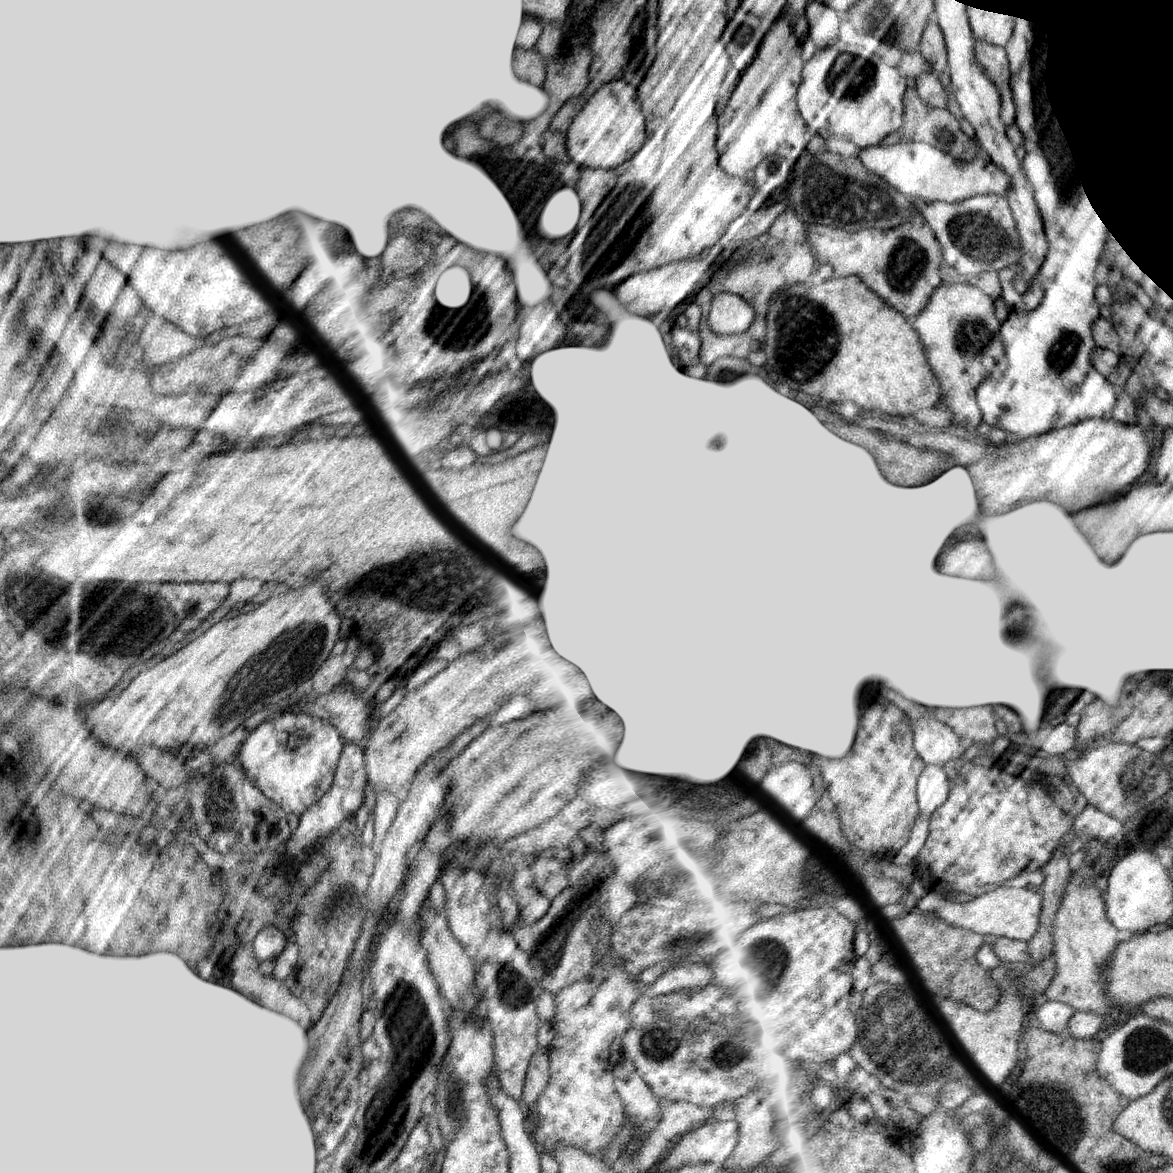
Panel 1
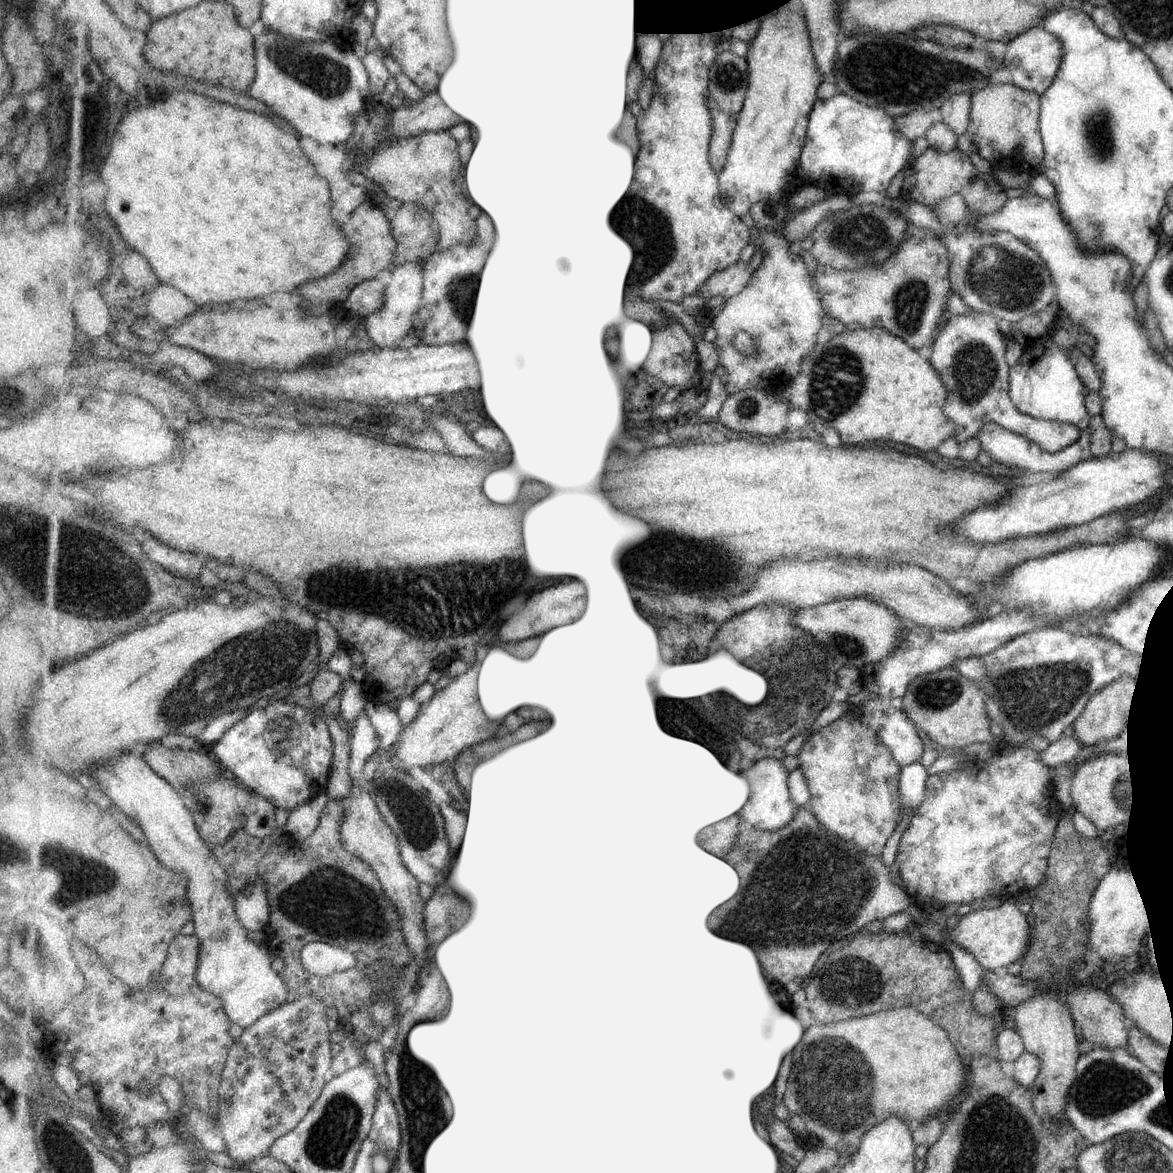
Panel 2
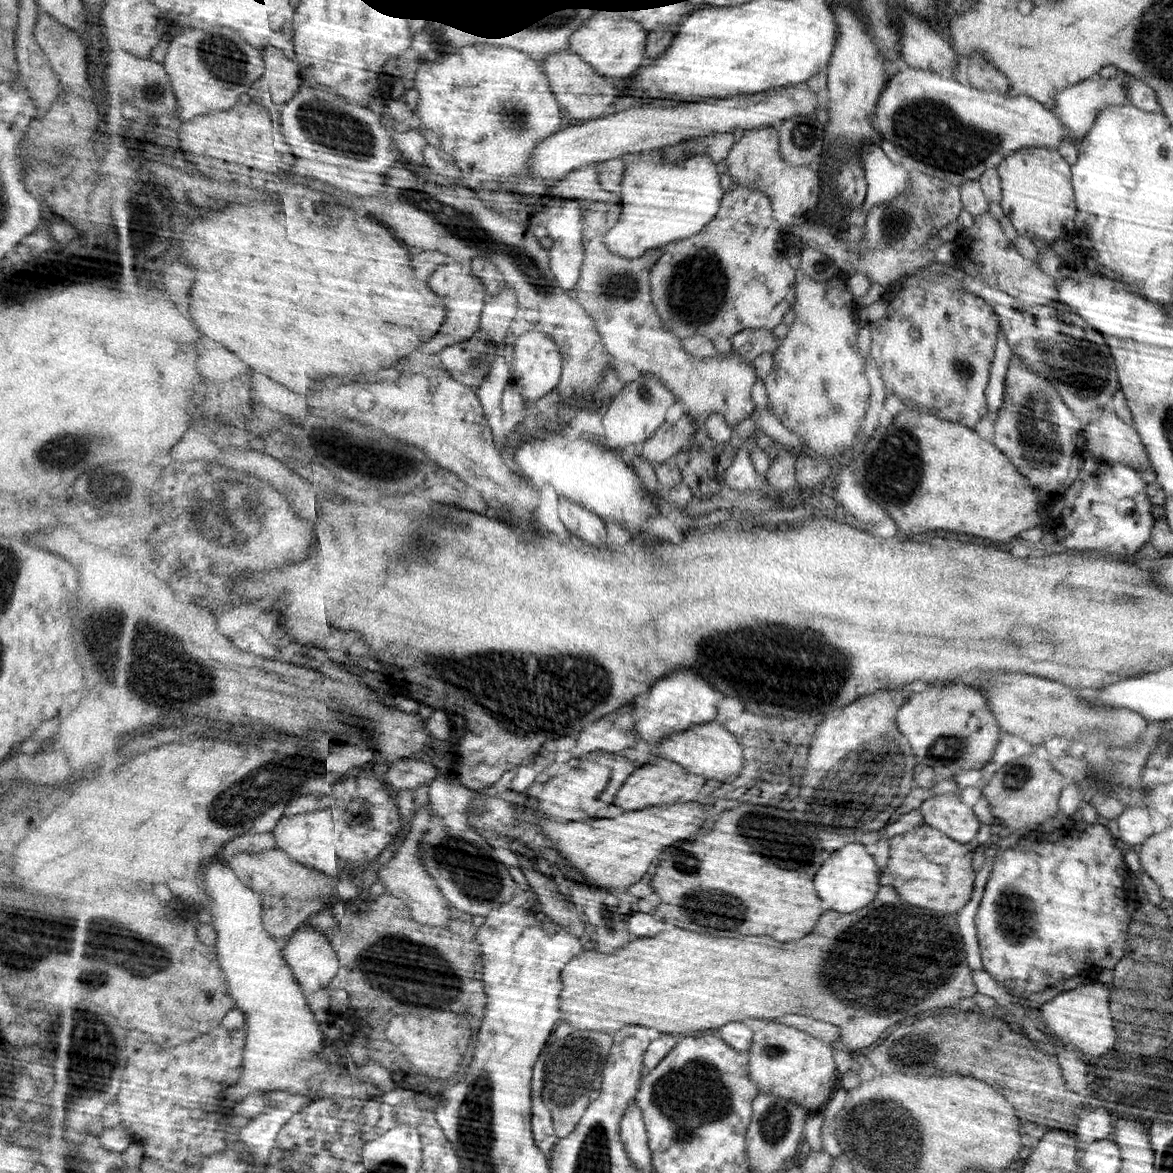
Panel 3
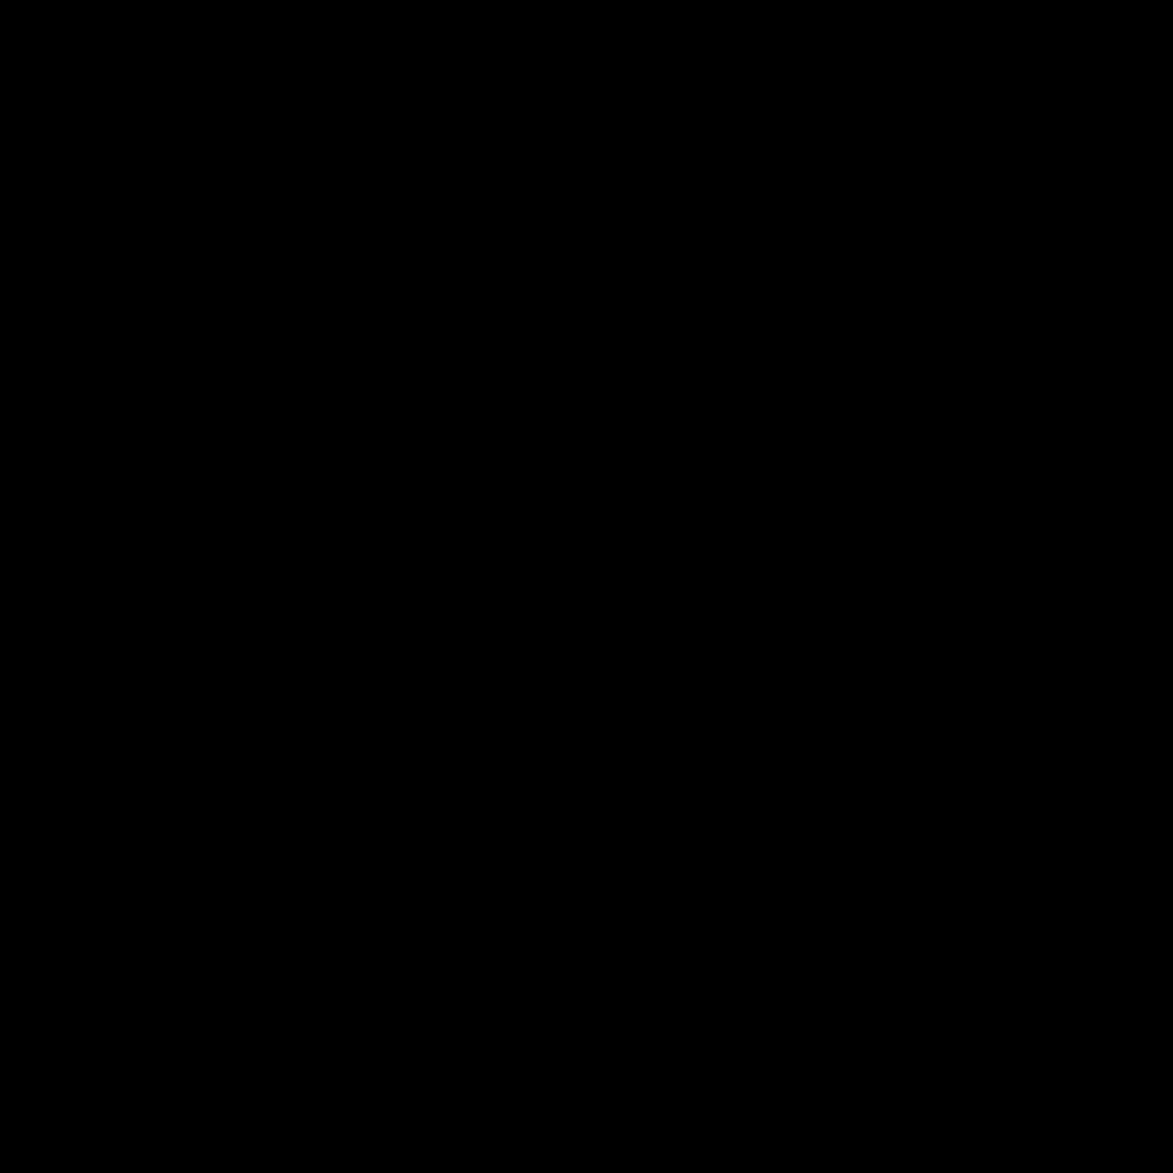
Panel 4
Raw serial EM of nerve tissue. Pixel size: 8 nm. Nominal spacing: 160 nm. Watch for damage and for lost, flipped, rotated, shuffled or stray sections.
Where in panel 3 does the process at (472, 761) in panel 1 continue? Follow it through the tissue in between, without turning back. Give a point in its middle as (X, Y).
(614, 852)

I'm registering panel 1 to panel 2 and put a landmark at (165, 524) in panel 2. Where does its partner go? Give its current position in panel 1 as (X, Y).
(188, 565)

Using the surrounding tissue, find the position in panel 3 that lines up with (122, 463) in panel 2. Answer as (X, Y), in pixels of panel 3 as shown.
(206, 551)

